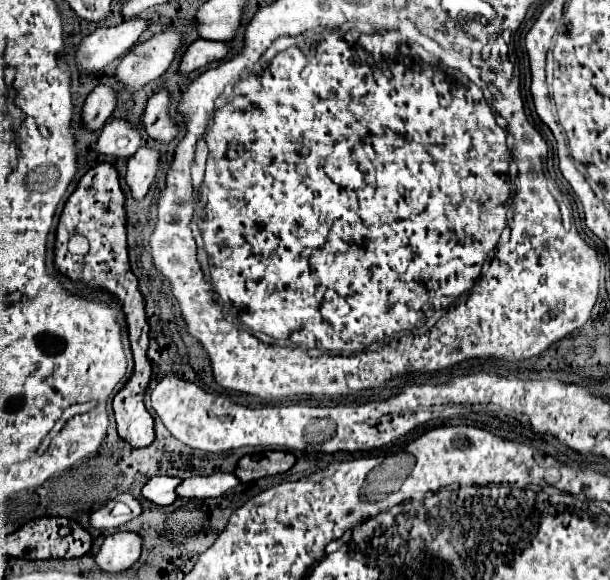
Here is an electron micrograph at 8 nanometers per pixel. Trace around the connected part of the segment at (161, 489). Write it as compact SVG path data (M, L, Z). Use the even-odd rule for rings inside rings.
M153 477L141 489L141 495L143 495L143 499L165 507L165 505L171 505L177 499L175 487L179 483L181 483L181 479L177 479L177 477Z

